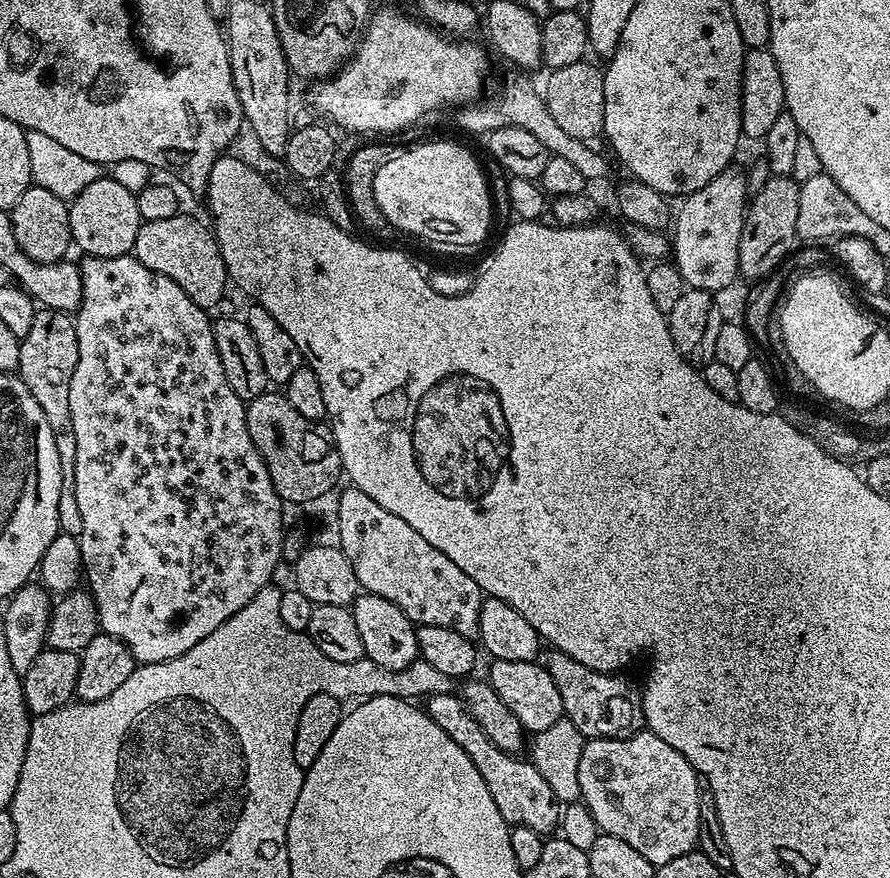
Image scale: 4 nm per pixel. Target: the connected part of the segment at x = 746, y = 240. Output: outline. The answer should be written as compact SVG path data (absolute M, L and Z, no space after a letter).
M772 175L766 186L756 196L751 197L748 210L744 213L742 238L738 242L738 266L740 276L745 281L763 281L797 247L795 244L798 244L796 231L800 184L794 181L792 176Z

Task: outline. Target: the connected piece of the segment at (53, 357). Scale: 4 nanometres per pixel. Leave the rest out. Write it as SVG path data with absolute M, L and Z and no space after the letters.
M41 307L34 314L30 334L20 342L20 366L18 375L34 394L50 430L54 434L54 446L58 446L58 458L62 462L62 494L58 494L58 522L63 535L79 538L82 534L82 514L78 511L78 498L74 494L74 466L76 443L74 422L70 422L70 378L74 378L74 366L78 366L78 334L75 319L67 312Z

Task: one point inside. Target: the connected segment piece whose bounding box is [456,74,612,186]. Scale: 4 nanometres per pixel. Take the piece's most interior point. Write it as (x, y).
(521, 104)

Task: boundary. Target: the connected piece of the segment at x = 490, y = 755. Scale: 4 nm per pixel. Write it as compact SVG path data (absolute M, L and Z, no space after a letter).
M447 692L429 696L426 700L426 711L435 724L442 726L442 730L446 730L446 734L450 734L450 738L454 738L454 742L458 742L462 750L466 750L478 774L482 774L482 782L486 782L486 790L490 790L494 806L498 806L502 818L507 820L509 825L529 828L541 834L552 834L557 831L561 801L556 799L554 790L550 790L550 782L542 778L531 759L519 760L519 755L498 750L498 746L494 746L494 742L486 738L486 730L478 726L478 722L468 712L459 695Z

